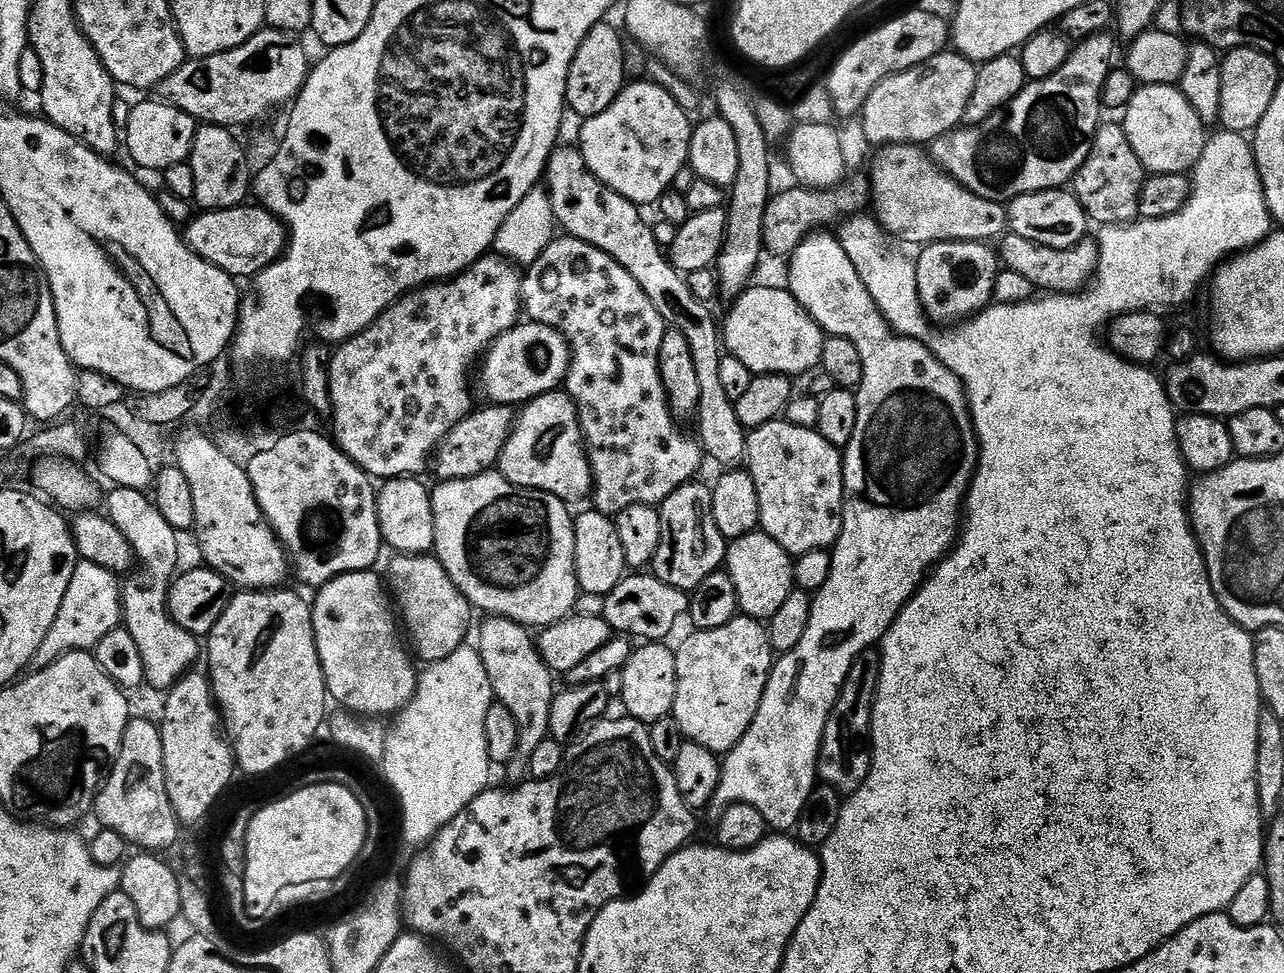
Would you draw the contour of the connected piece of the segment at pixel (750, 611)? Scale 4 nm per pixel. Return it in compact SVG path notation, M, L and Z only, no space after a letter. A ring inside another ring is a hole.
M763 530L751 532L731 541L726 548L726 573L737 588L739 611L761 622L767 622L774 614L778 614L782 602L786 602L788 595L794 591L793 563L793 557L789 556L786 550L782 550L782 546L778 546L778 542L774 542L774 538L770 538Z

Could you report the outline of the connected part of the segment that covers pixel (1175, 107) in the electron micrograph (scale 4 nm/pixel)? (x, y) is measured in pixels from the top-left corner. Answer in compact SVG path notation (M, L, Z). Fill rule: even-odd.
M1145 84L1137 87L1128 107L1123 109L1122 123L1134 154L1152 174L1184 174L1195 168L1204 149L1206 125L1194 114L1179 87L1171 84Z

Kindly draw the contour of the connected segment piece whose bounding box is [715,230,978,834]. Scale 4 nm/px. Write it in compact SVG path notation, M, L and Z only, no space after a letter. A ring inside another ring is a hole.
M817 230L809 234L799 246L792 251L788 264L788 281L786 287L792 293L792 297L798 301L812 318L818 322L818 326L828 336L841 336L854 346L858 346L858 354L862 354L862 382L855 389L856 405L858 406L858 422L854 426L854 438L850 438L848 447L843 449L842 459L844 461L844 525L840 531L840 537L831 549L832 565L830 576L820 590L815 593L812 602L812 613L810 622L806 626L806 634L802 634L802 642L794 646L794 650L783 653L773 663L772 670L768 674L768 684L762 694L762 702L758 706L756 716L752 724L746 730L746 734L732 747L732 751L723 757L720 769L720 784L716 787L715 799L724 800L725 805L749 804L758 809L762 818L767 822L769 829L784 834L795 829L802 806L808 795L818 784L818 773L816 762L822 755L822 745L826 739L826 729L830 724L830 717L836 707L836 700L840 697L840 689L844 687L846 678L852 669L852 663L860 657L863 652L869 651L873 646L879 645L888 633L888 627L898 618L900 611L908 605L909 600L916 595L918 585L925 579L926 573L933 566L940 563L948 555L950 549L957 543L958 529L962 524L962 505L968 490L973 472L976 471L976 457L978 445L972 427L972 418L968 410L968 399L964 394L964 388L960 385L960 379L948 368L938 362L938 358L922 340L914 340L910 336L902 336L899 332L893 332L888 320L878 310L870 290L866 290L864 280L858 274L854 262L850 262L850 254L840 245L831 231Z

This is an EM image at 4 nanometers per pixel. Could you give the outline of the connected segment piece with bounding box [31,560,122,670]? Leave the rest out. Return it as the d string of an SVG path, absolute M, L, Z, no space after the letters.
M80 560L74 570L74 578L70 578L66 598L62 598L58 618L54 618L54 626L50 626L42 646L38 646L38 650L32 655L31 667L39 670L50 666L59 656L64 656L67 652L95 649L97 642L106 638L110 630L121 627L121 587L117 573L106 570L102 566L94 566L94 562Z

